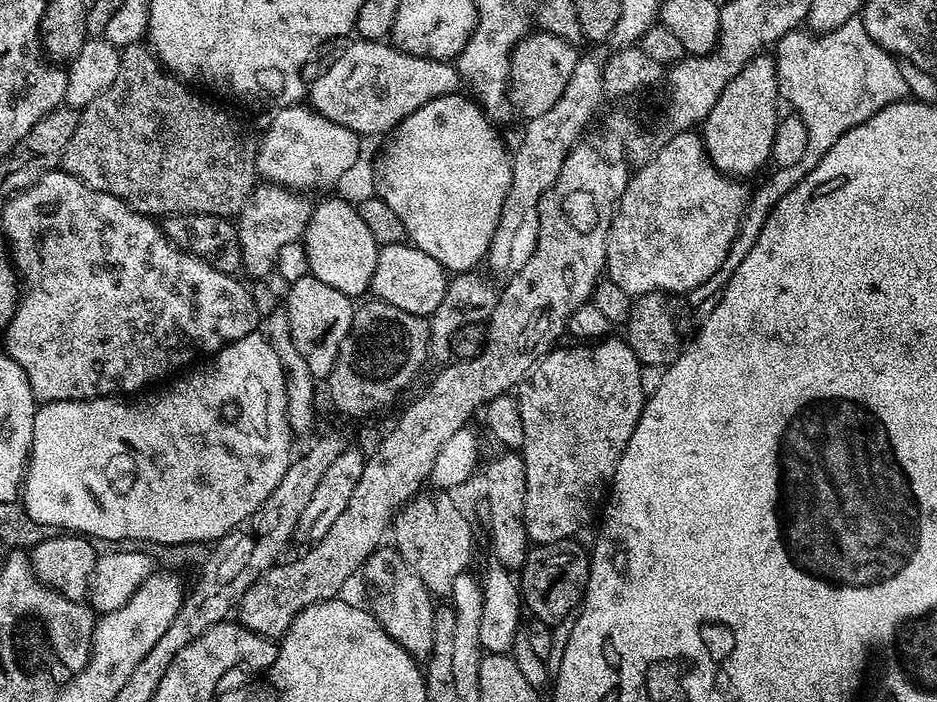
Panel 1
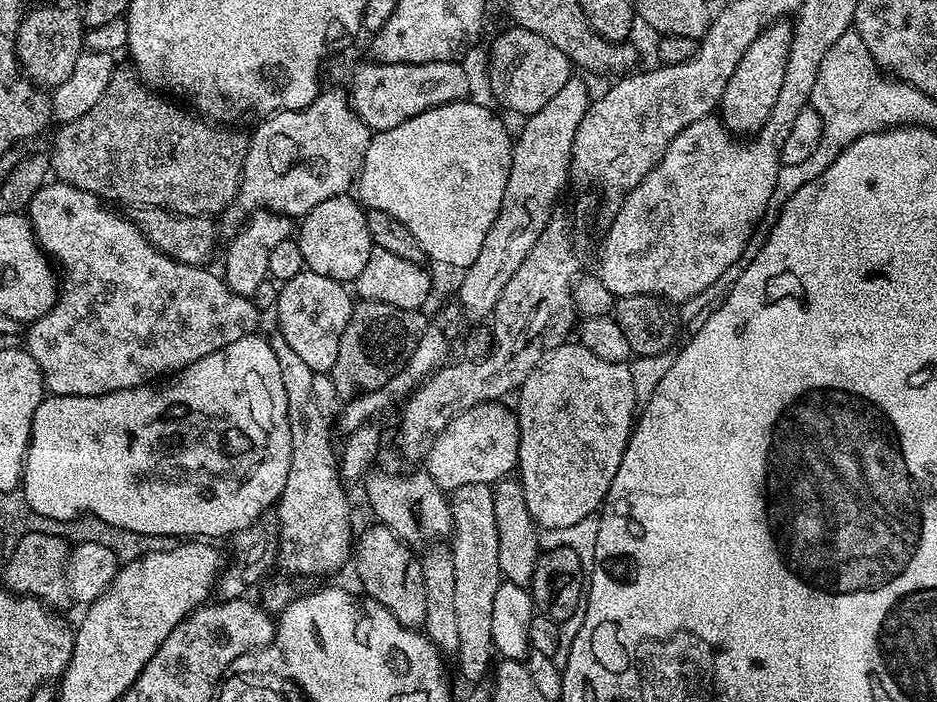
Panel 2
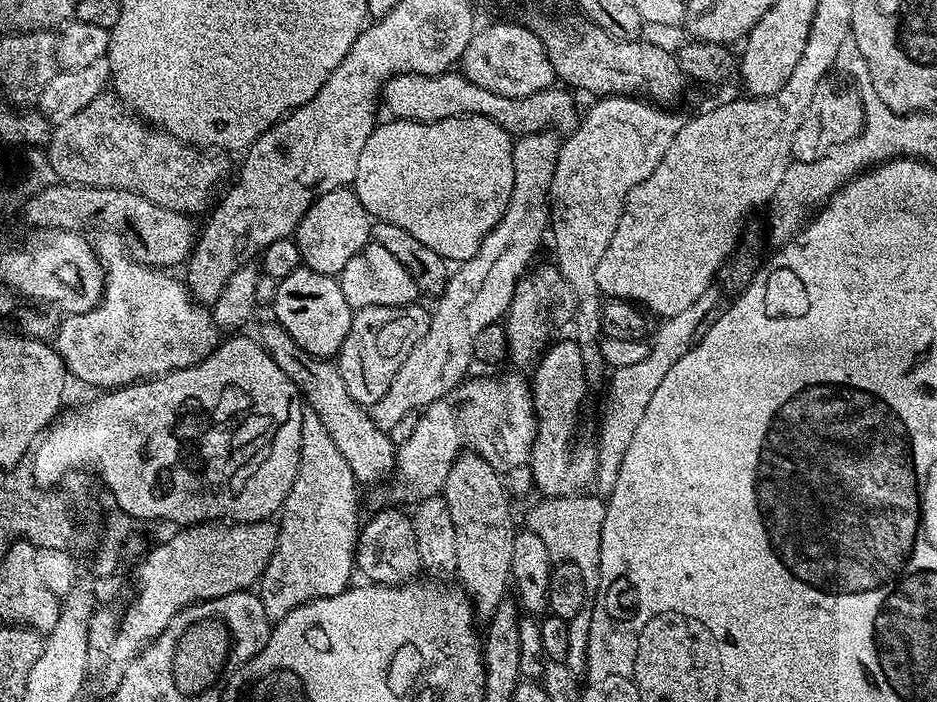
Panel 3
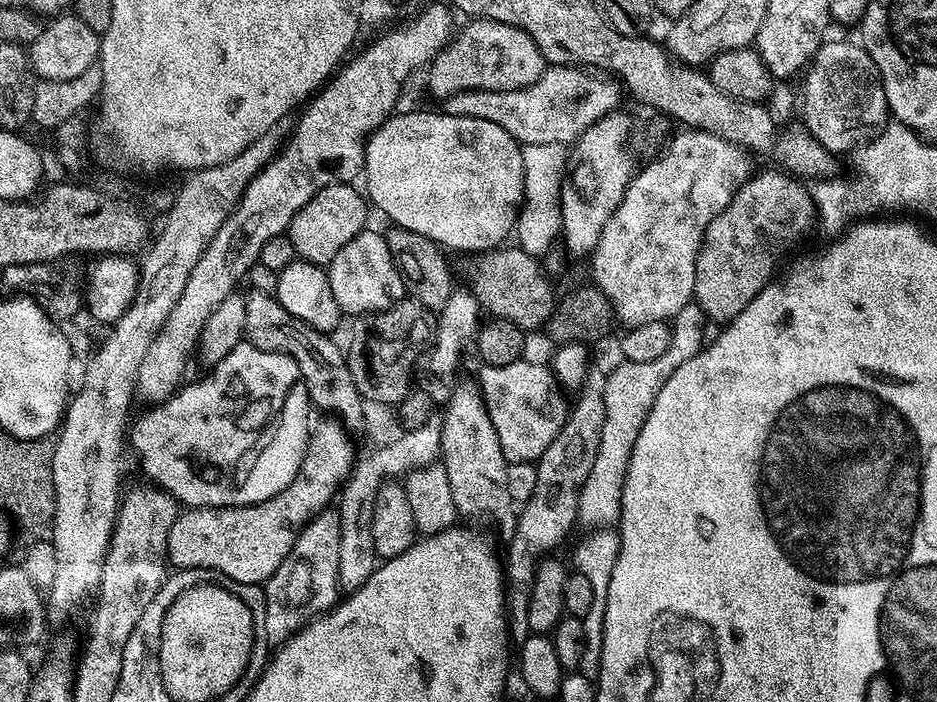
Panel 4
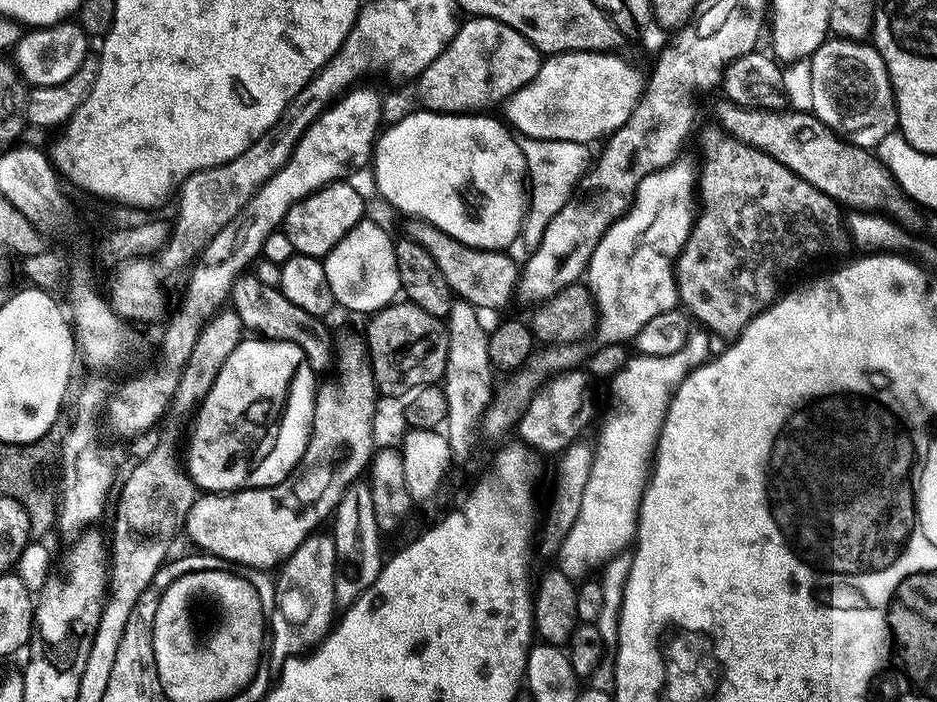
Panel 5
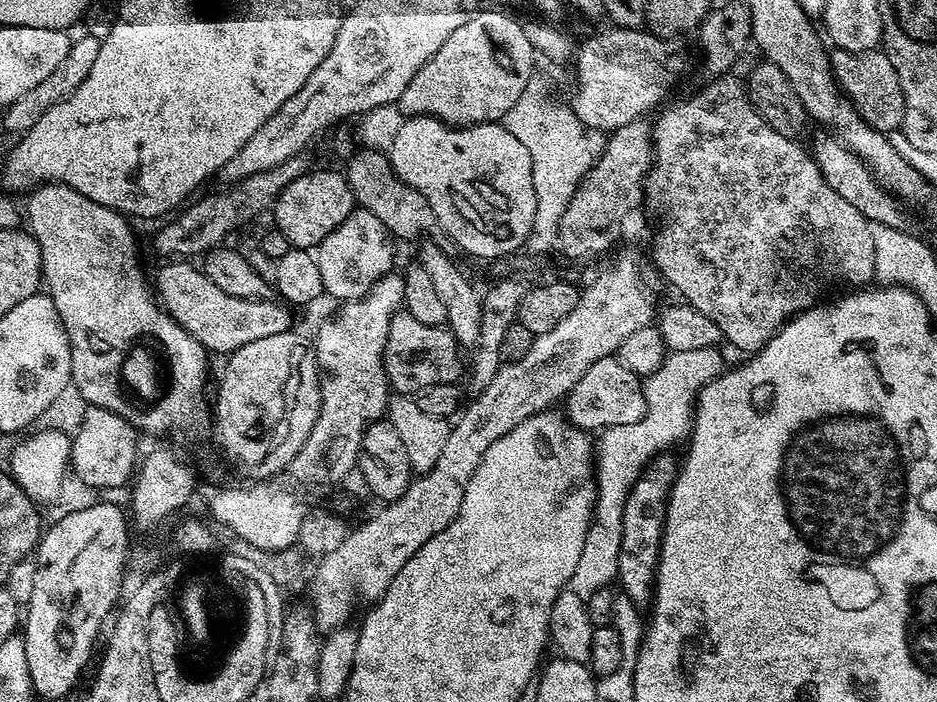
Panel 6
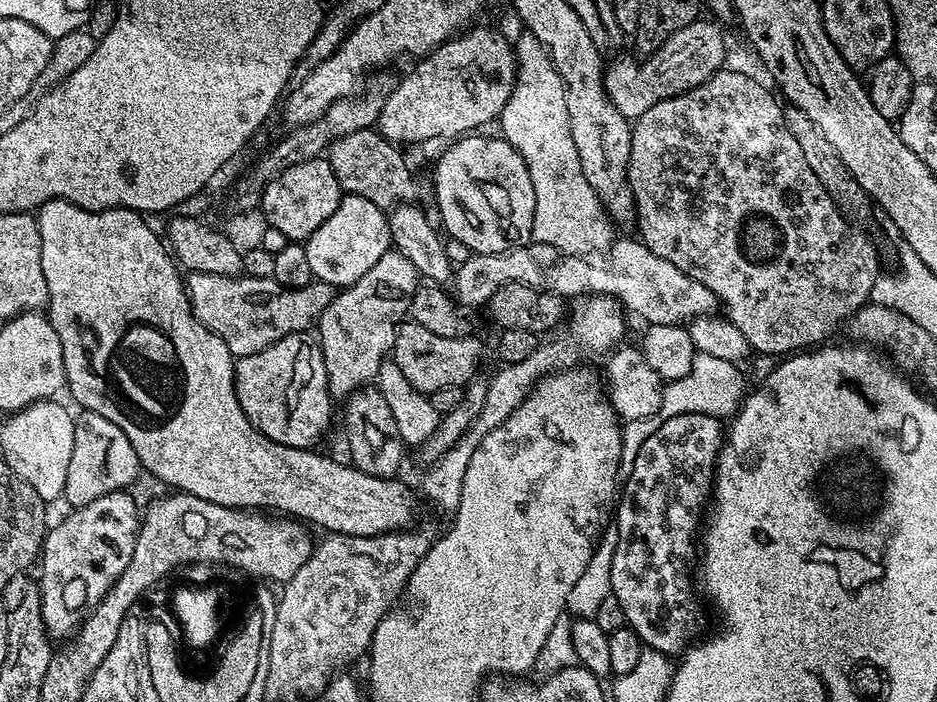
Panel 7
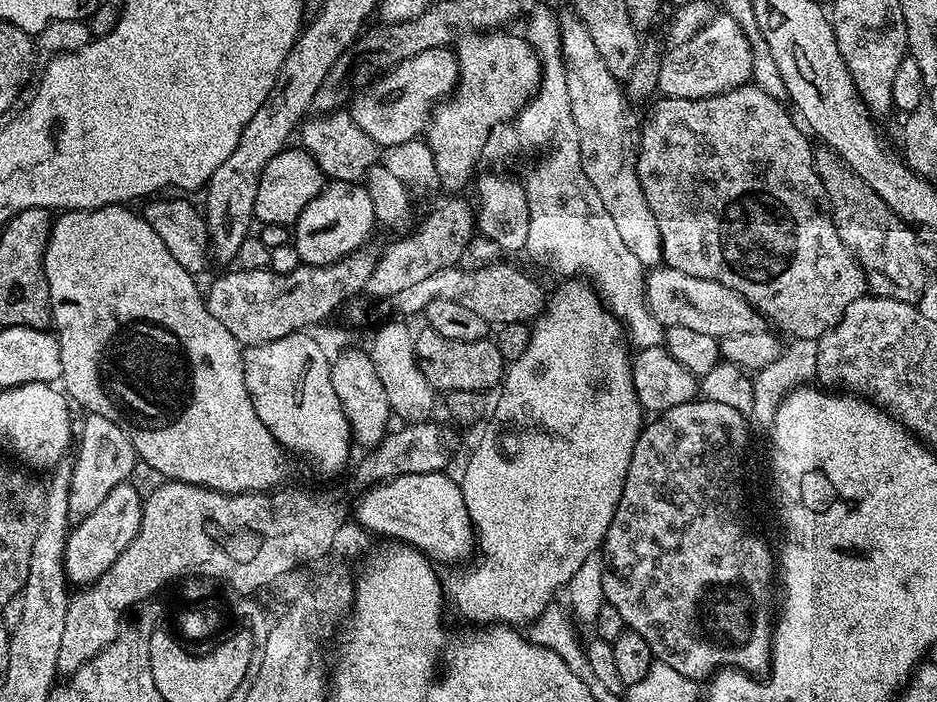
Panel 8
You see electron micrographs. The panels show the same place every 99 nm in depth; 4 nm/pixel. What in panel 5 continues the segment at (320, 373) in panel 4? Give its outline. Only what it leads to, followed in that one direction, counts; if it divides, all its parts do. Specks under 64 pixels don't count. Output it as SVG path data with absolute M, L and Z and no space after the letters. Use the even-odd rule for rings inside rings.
M245 274L238 277L232 286L230 297L230 308L242 318L245 329L254 331L265 340L285 340L294 342L302 346L304 358L309 366L314 370L329 367L330 364L330 340L320 333L317 317L306 314L306 310L301 310L299 306L294 306L294 302L287 300L280 293L279 288L265 286L263 282L258 282L255 274Z

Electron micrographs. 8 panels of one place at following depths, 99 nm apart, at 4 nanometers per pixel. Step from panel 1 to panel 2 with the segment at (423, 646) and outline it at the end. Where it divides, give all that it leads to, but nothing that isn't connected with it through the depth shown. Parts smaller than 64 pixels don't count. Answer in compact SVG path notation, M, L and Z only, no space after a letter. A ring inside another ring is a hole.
M372 522L361 536L359 533L354 548L354 564L356 560L356 572L368 591L365 593L395 612L401 622L420 622L426 614L424 566L412 552L415 551L401 540L397 532L379 522Z

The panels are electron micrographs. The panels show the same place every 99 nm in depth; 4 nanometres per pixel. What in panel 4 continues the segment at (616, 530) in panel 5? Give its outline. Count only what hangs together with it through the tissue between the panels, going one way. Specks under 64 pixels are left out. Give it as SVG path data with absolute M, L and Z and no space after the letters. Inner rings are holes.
M693 302L688 304L671 321L672 337L670 346L662 358L654 358L654 362L635 364L629 360L620 362L613 372L606 375L606 422L602 422L602 438L598 438L598 454L594 458L594 467L590 470L590 478L580 491L581 525L589 524L589 529L607 529L615 525L620 518L620 503L628 463L634 450L634 442L654 406L654 398L658 398L658 390L682 366L682 362L690 362L705 347L704 324L706 317L700 305Z

